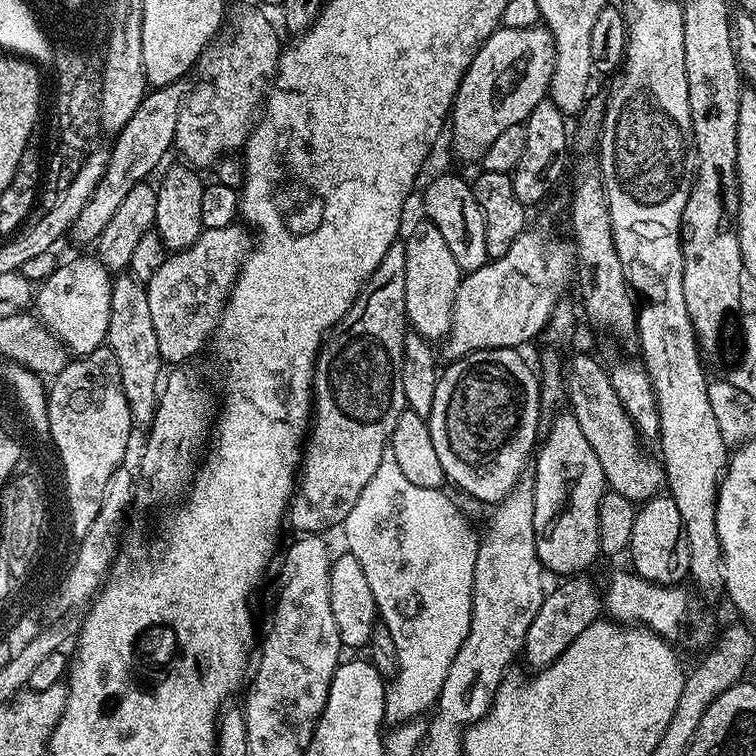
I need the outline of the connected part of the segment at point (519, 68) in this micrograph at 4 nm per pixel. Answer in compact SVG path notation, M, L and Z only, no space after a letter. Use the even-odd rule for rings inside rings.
M501 26L490 34L490 38L486 38L486 42L474 54L452 104L450 132L452 128L452 148L458 159L483 161L486 150L490 150L490 142L494 142L498 134L528 119L534 106L547 97L550 78L554 74L555 57L554 38L550 30L543 26L524 30L510 30Z

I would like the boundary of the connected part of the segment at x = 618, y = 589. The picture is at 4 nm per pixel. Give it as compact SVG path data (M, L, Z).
M625 570L609 578L608 593L603 593L602 601L607 615L617 624L648 628L669 642L677 642L688 632L689 642L699 650L704 650L715 641L718 627L703 612L699 600L701 597L696 596L691 596L680 584L655 584L634 571Z

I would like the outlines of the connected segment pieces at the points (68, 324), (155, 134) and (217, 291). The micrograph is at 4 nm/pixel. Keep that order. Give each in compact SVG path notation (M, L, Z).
M89 254L77 260L68 260L65 264L63 261L54 274L50 274L50 278L35 289L35 315L73 357L90 354L107 341L112 282L107 266L95 255Z
M175 80L173 84L167 84L165 88L152 88L144 97L144 101L134 110L130 122L122 126L120 132L115 133L116 140L108 152L108 165L106 174L102 174L102 182L98 184L98 190L82 206L82 214L72 224L70 229L71 239L76 239L80 244L91 245L106 230L106 222L114 218L118 211L118 205L126 199L126 194L134 190L134 186L145 183L148 175L164 160L164 155L174 148L176 139L176 127L178 126L178 114L180 106L186 95L184 80Z
M233 222L227 228L205 228L190 247L171 253L158 266L154 278L146 282L158 353L165 365L180 366L191 361L188 359L198 355L207 338L209 341L215 333L250 251L249 229L238 225Z

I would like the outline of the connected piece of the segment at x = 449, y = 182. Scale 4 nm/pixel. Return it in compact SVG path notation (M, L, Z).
M436 176L424 192L424 212L427 223L438 226L442 239L446 241L454 262L458 262L461 273L467 274L478 270L489 261L486 254L486 222L474 198L471 183L460 176Z

